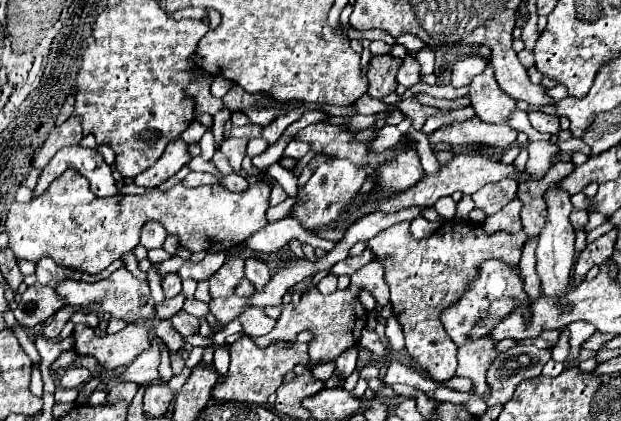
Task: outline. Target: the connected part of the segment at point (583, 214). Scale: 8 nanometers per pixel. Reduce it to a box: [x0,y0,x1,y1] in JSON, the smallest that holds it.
[570,210,588,230]

